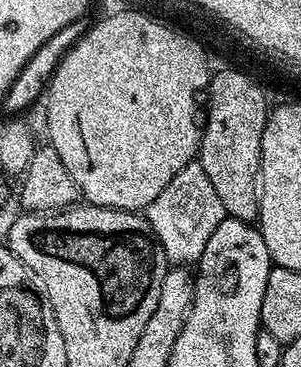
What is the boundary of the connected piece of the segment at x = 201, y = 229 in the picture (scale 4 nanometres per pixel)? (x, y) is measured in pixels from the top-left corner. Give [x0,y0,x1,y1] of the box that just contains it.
[146,162,226,266]

